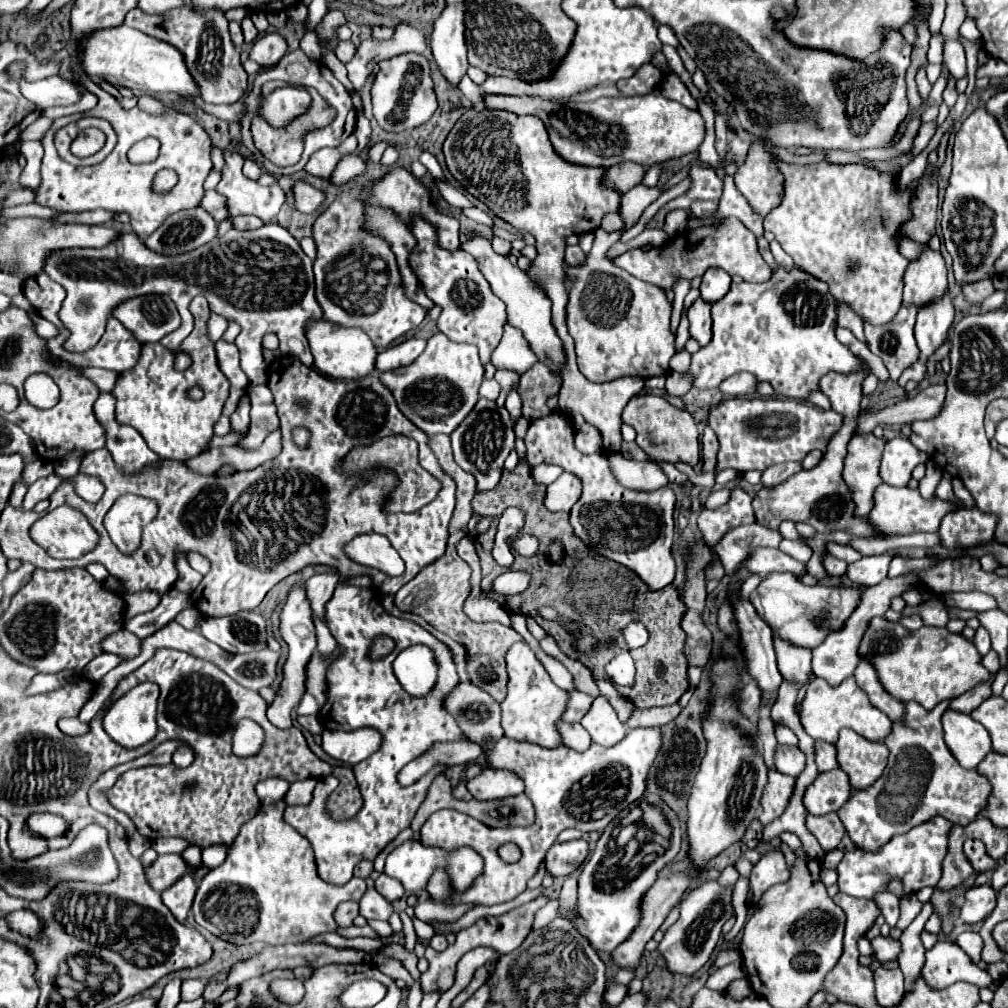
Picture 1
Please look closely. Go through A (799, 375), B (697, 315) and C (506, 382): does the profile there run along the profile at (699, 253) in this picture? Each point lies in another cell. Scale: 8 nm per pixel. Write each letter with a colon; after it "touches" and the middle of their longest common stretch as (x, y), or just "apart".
A: touches (761, 281)
B: apart
C: apart

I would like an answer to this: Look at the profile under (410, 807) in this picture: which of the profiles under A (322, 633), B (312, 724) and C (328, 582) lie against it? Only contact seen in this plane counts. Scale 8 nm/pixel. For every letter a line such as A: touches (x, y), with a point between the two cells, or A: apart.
A: touches (330, 631)
B: touches (320, 721)
C: touches (329, 599)

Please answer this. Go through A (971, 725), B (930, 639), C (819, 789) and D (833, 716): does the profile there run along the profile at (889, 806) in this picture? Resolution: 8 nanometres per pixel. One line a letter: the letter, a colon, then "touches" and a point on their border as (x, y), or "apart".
A: touches (949, 749)
B: touches (924, 707)
C: touches (847, 801)
D: touches (890, 732)

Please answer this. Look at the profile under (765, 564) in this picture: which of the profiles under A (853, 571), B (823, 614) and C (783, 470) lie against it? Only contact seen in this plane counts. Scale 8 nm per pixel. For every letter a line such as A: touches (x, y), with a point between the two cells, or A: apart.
A: apart
B: touches (781, 572)
C: apart

